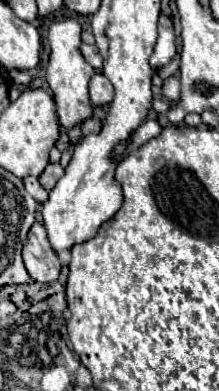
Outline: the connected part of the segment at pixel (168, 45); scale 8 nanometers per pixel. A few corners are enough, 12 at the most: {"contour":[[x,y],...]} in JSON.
{"contour":[[159,16],[159,38],[149,58],[159,70],[177,54],[173,22]]}

